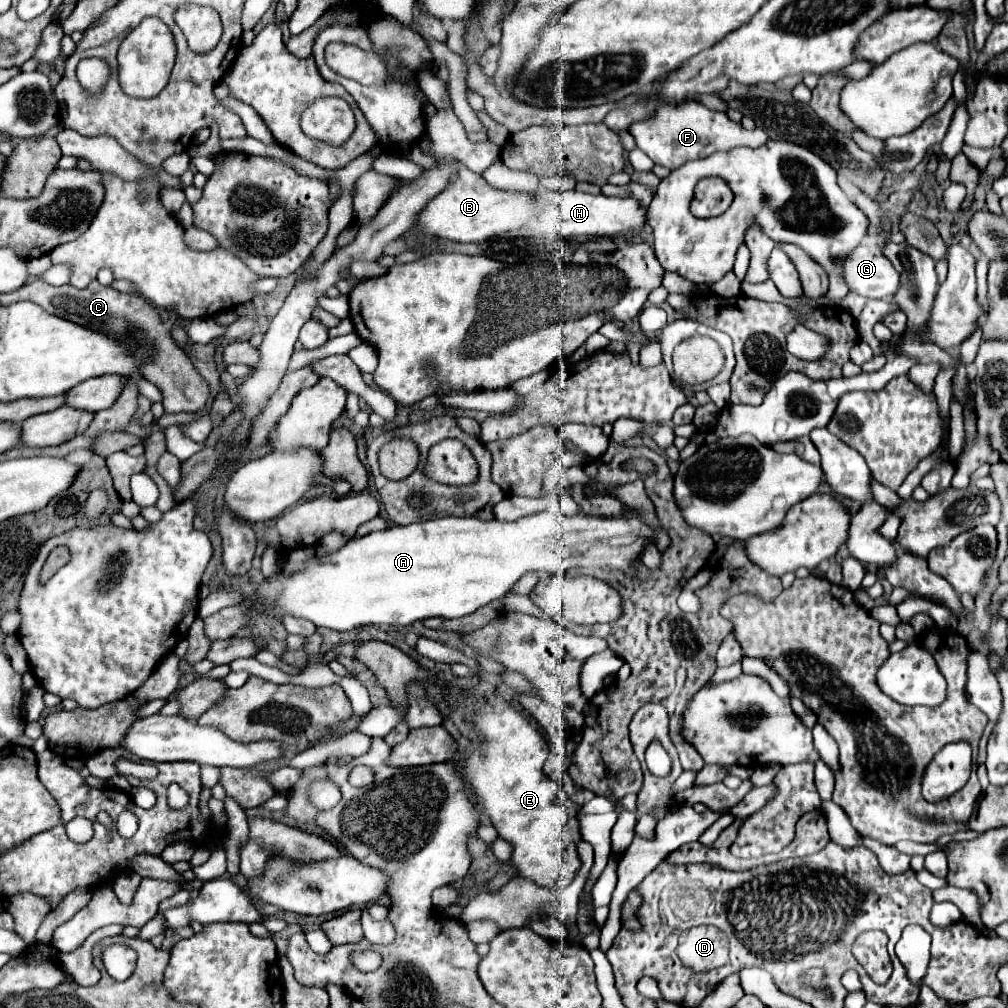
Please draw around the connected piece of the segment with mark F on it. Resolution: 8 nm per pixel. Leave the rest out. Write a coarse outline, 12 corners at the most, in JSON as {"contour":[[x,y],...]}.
{"contour":[[697,101],[659,109],[629,131],[667,169],[739,145],[749,131]]}

